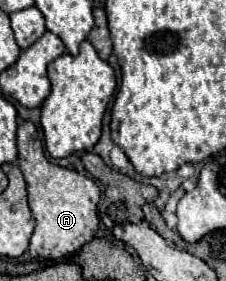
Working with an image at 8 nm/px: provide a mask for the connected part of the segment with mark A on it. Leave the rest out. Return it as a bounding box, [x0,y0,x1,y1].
[18,121,100,259]

